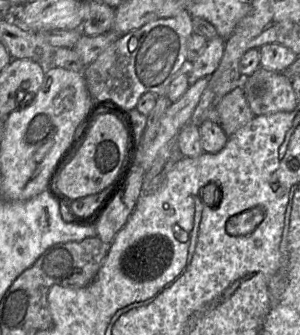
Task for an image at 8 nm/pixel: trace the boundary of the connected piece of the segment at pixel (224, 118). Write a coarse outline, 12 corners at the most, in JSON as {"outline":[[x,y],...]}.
{"outline":[[241,84],[219,101],[228,137],[255,116]]}

